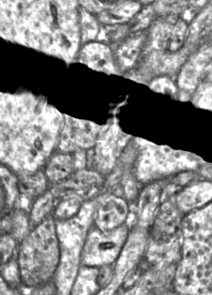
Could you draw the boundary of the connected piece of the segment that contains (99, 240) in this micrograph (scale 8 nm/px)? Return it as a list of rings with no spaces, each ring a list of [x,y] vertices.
[[[124,223],[110,231],[102,232],[93,226],[86,238],[81,253],[81,264],[100,268],[113,266],[127,239],[130,223]]]

